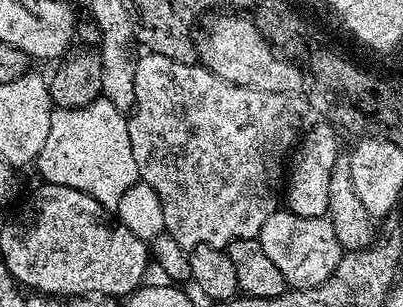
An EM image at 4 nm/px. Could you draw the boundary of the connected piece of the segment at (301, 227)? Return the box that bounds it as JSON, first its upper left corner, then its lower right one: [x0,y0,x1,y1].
[257,211,345,289]

